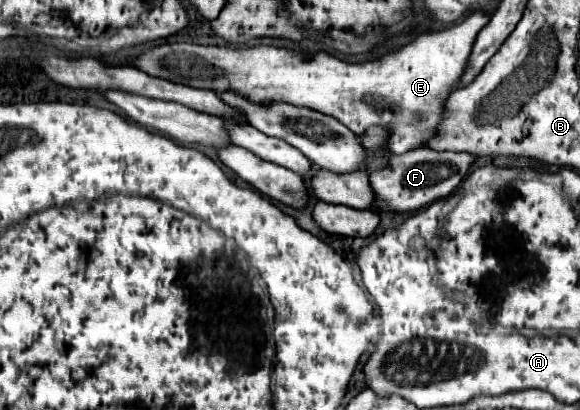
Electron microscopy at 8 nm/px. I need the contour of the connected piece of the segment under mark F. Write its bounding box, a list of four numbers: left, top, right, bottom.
[369,149,473,211]

